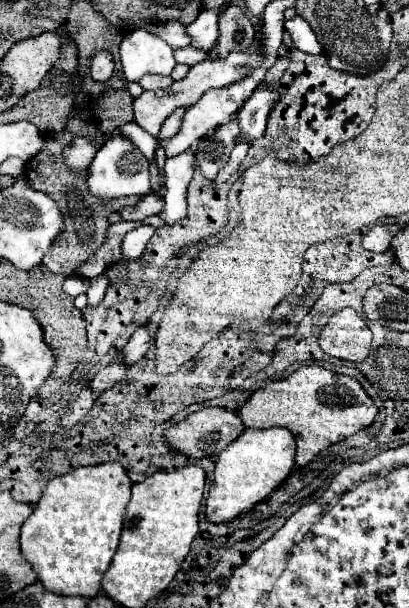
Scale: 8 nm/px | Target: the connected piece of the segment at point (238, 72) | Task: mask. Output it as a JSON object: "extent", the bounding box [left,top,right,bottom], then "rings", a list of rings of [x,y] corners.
{"extent":[134,21,264,135],"rings":[[[258,21],[254,25],[256,29],[256,37],[252,41],[252,47],[244,49],[244,51],[232,51],[232,55],[228,53],[228,57],[214,57],[214,59],[206,59],[194,67],[190,67],[188,75],[182,81],[176,81],[170,89],[166,91],[144,91],[138,99],[134,99],[134,121],[148,131],[150,135],[158,135],[164,119],[178,107],[190,107],[192,103],[196,103],[208,89],[212,87],[228,87],[244,77],[248,77],[256,67],[262,65],[264,61],[264,47],[262,47],[262,39],[260,39],[260,31],[262,31],[262,21]]]}

